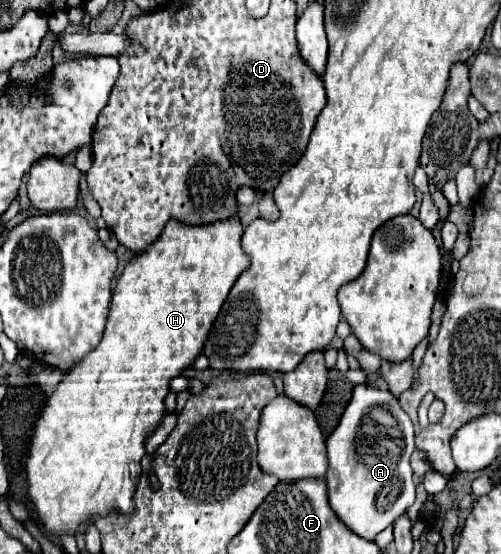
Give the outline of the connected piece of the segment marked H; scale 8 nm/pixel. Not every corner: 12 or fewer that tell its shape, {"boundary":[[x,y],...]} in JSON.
{"boundary":[[240,216],[164,232],[26,460],[48,534],[132,512],[168,384],[250,260]]}

